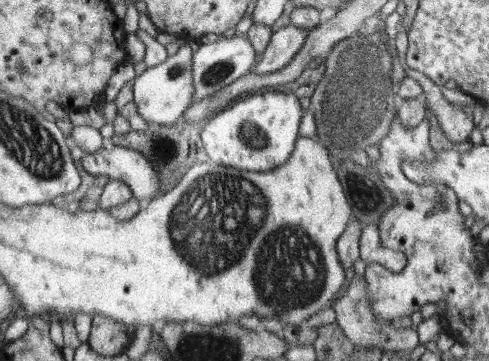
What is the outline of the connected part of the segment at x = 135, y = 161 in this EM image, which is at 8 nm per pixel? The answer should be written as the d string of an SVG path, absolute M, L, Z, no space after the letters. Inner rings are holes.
M115 145L111 150L85 152L82 165L95 177L103 174L126 183L138 200L155 197L161 188L157 169L138 150Z

